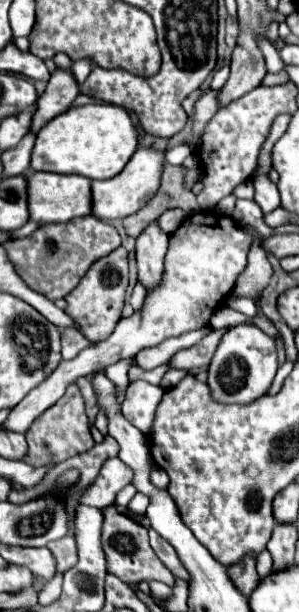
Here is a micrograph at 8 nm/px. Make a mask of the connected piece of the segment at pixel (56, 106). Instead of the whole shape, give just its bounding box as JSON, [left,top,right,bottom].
[32,70,78,134]

